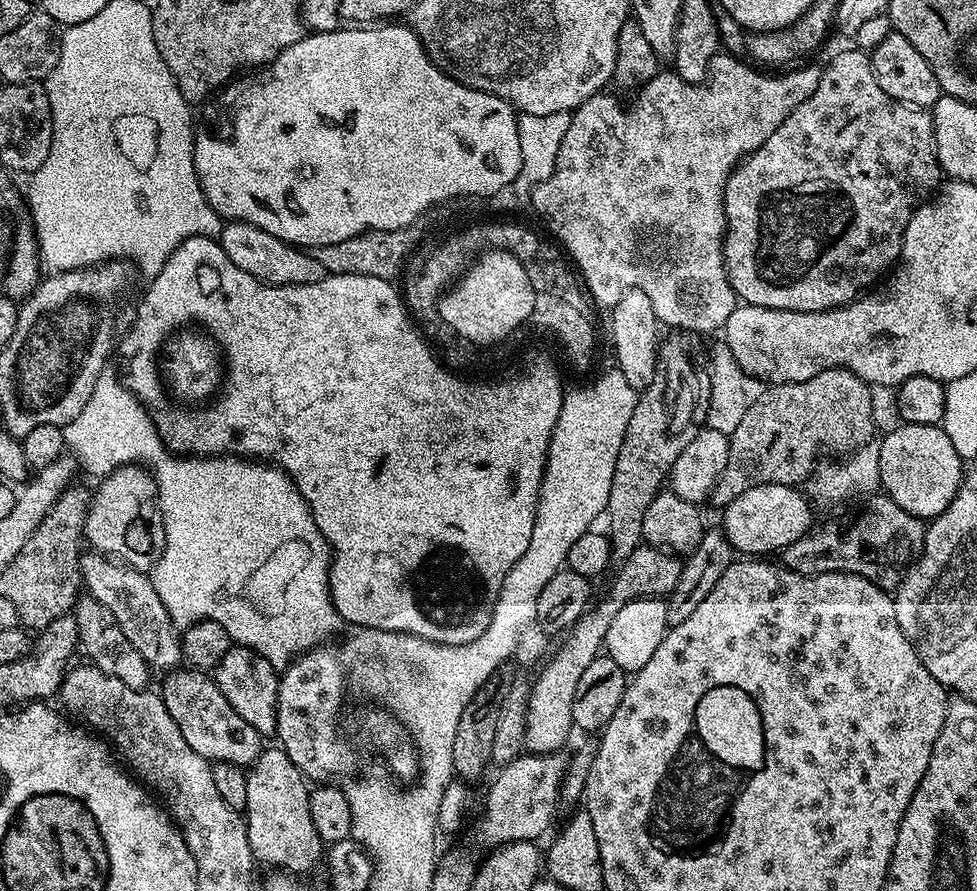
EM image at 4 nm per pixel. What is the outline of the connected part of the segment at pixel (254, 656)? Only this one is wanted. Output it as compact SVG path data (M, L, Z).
M234 646L218 662L214 669L214 679L218 690L234 706L234 714L246 722L246 726L252 726L262 738L272 738L276 735L276 723L278 722L278 686L280 677L278 669L266 658L262 658L254 650Z

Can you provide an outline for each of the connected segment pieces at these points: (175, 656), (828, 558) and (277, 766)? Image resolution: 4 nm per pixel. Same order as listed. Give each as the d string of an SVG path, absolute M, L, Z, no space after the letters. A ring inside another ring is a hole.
M88 550L80 558L80 579L87 595L102 602L102 606L114 614L118 626L122 626L122 634L126 634L126 642L130 642L149 669L172 670L181 663L180 636L166 614L151 579L143 571L122 564L105 553Z
M872 494L857 512L852 512L841 524L813 527L798 542L790 542L778 554L778 560L792 572L817 576L827 572L849 572L874 582L874 586L895 590L904 581L905 571L924 550L925 521L898 506L887 494Z
M273 746L265 747L260 757L246 772L246 823L248 826L248 841L252 847L252 855L257 861L262 860L266 864L280 870L289 870L293 873L308 872L316 863L321 863L326 852L326 845L320 839L318 830L314 830L314 822L310 819L310 804L308 802L309 785L303 772L290 762L283 748Z

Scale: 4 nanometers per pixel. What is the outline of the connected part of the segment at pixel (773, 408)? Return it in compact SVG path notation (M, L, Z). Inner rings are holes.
M823 368L814 378L795 384L776 382L746 410L741 422L728 437L728 457L726 470L712 488L711 503L723 506L734 502L738 494L746 494L754 486L763 484L790 484L813 471L812 463L823 444L841 444L848 449L857 449L873 439L872 437L872 392L873 389L862 378L858 378L849 368Z

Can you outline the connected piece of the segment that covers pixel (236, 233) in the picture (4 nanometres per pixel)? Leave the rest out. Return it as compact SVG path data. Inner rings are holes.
M228 222L221 227L218 237L222 250L238 266L238 270L246 270L263 284L309 284L322 282L326 270L322 262L311 251L287 244L277 236L266 234L266 230L251 228L249 224Z

